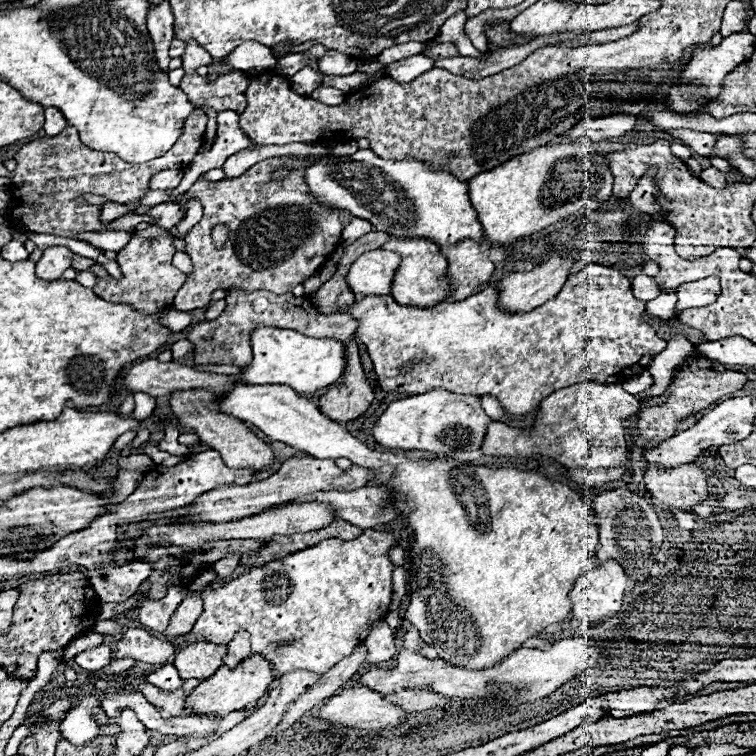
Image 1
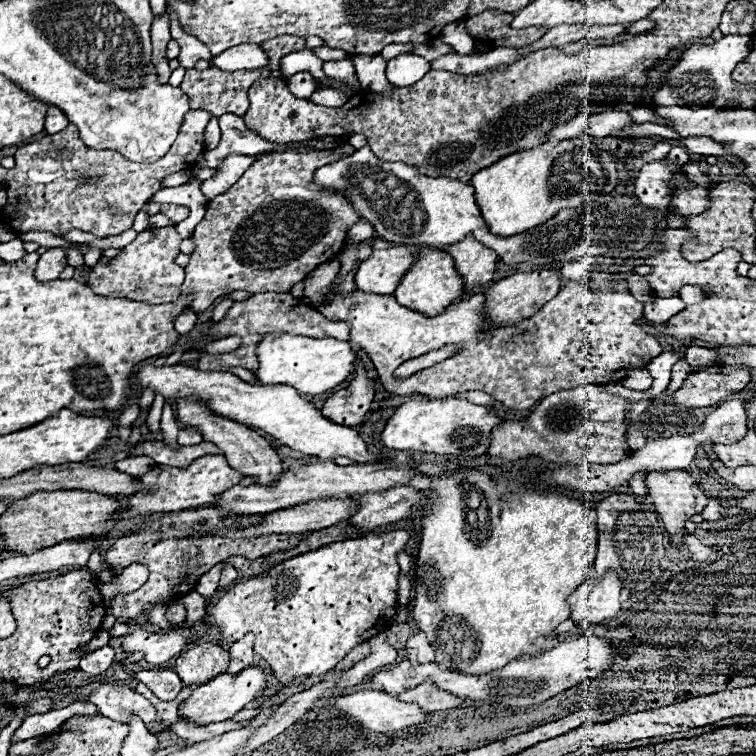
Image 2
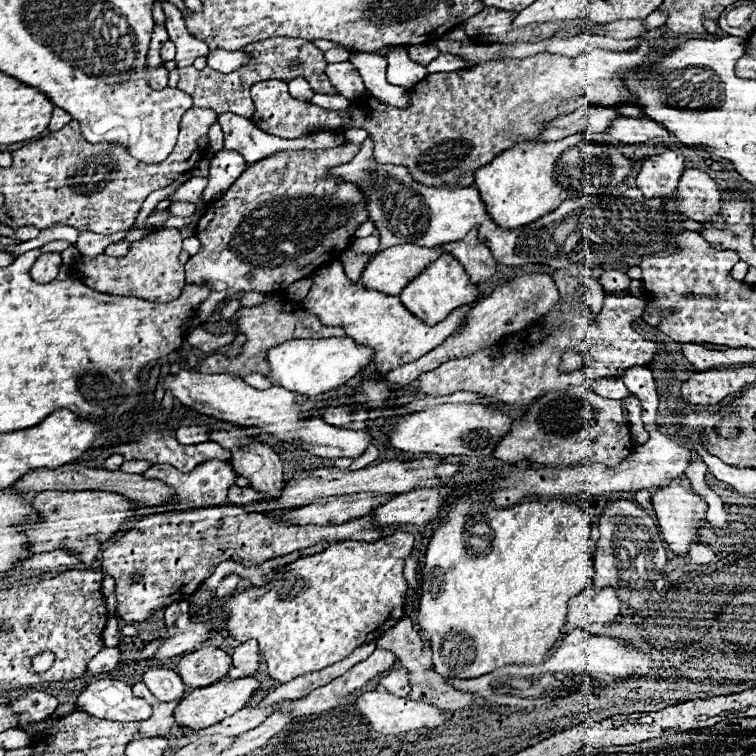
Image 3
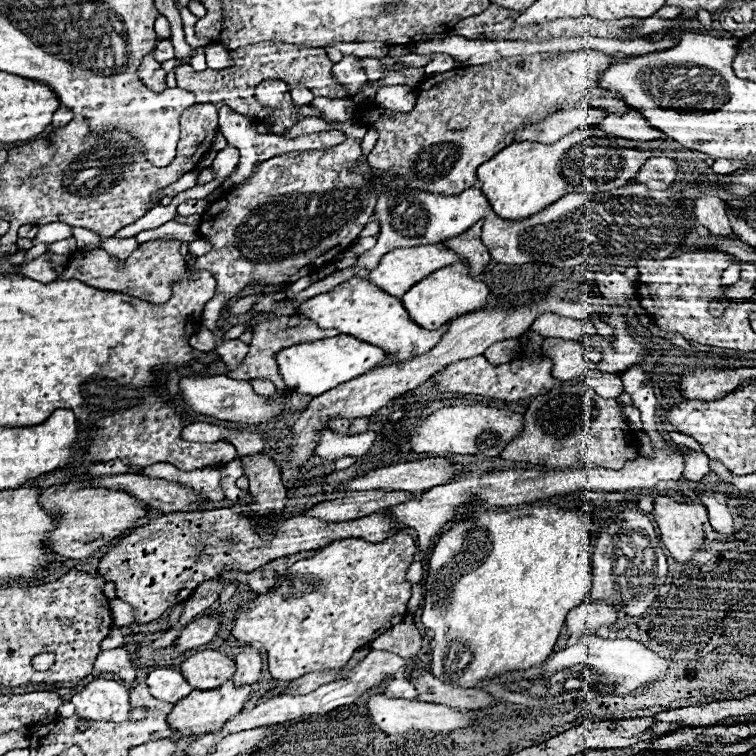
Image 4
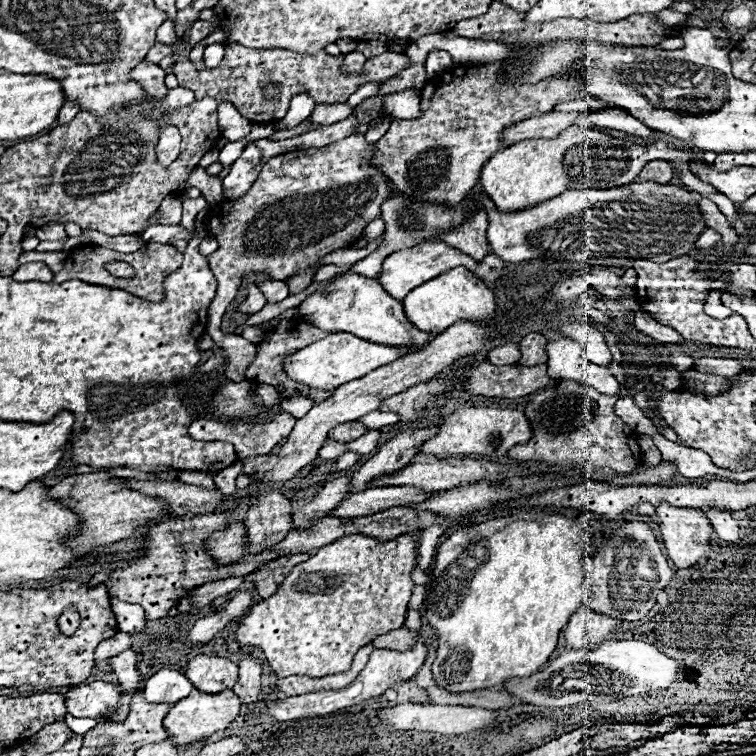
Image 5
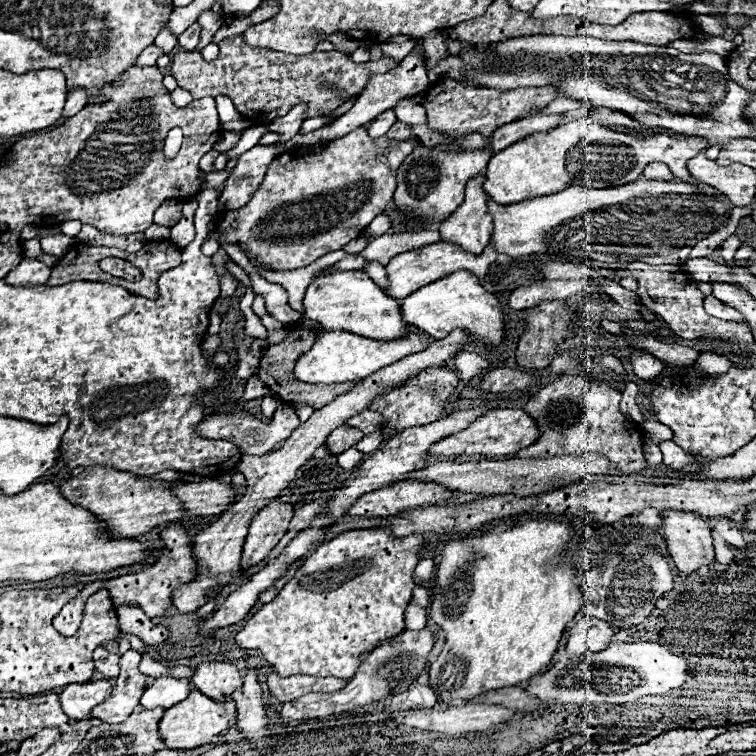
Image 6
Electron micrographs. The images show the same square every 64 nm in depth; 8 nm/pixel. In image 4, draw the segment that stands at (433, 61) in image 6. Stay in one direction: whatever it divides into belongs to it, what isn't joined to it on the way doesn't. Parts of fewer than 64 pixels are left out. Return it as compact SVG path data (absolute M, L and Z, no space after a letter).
M434 54L434 58L426 64L426 74L432 76L432 74L442 74L442 72L448 72L448 70L454 70L458 64L452 56L446 56L446 54Z

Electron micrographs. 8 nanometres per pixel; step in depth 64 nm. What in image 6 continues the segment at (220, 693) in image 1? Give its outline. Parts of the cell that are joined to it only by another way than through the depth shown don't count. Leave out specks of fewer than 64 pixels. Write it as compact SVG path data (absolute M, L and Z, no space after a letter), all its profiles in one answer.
M192 690L190 696L182 702L178 702L174 708L168 708L164 718L160 720L160 734L162 740L168 748L196 748L200 744L208 744L210 738L218 736L222 730L230 728L230 722L236 720L236 704L232 702L232 698L226 698L224 702L216 702L208 696L204 696L198 690Z

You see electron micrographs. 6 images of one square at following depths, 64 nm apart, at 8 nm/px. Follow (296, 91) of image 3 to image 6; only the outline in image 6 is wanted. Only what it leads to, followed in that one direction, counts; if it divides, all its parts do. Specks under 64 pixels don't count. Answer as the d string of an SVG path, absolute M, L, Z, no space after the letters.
M296 104L286 116L276 118L274 122L268 124L268 130L270 130L270 132L278 132L278 134L282 134L282 138L280 138L276 144L284 144L286 140L290 140L292 136L298 134L300 124L302 124L304 118L306 118L306 110L308 110L306 104Z

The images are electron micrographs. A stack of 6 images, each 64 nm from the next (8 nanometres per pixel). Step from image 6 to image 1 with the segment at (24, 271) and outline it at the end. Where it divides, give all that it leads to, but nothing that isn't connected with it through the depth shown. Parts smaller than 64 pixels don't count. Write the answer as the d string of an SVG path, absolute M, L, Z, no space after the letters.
M66 246L46 248L42 258L36 264L36 274L42 280L62 278L62 272L72 268L72 260L74 260L74 252L70 248L66 248Z

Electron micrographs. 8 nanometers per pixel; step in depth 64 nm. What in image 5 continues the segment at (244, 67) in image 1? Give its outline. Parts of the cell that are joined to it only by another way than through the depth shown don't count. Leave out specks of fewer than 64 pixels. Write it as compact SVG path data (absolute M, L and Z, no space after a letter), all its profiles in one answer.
M210 44L204 52L204 62L208 68L216 68L224 58L224 44Z

